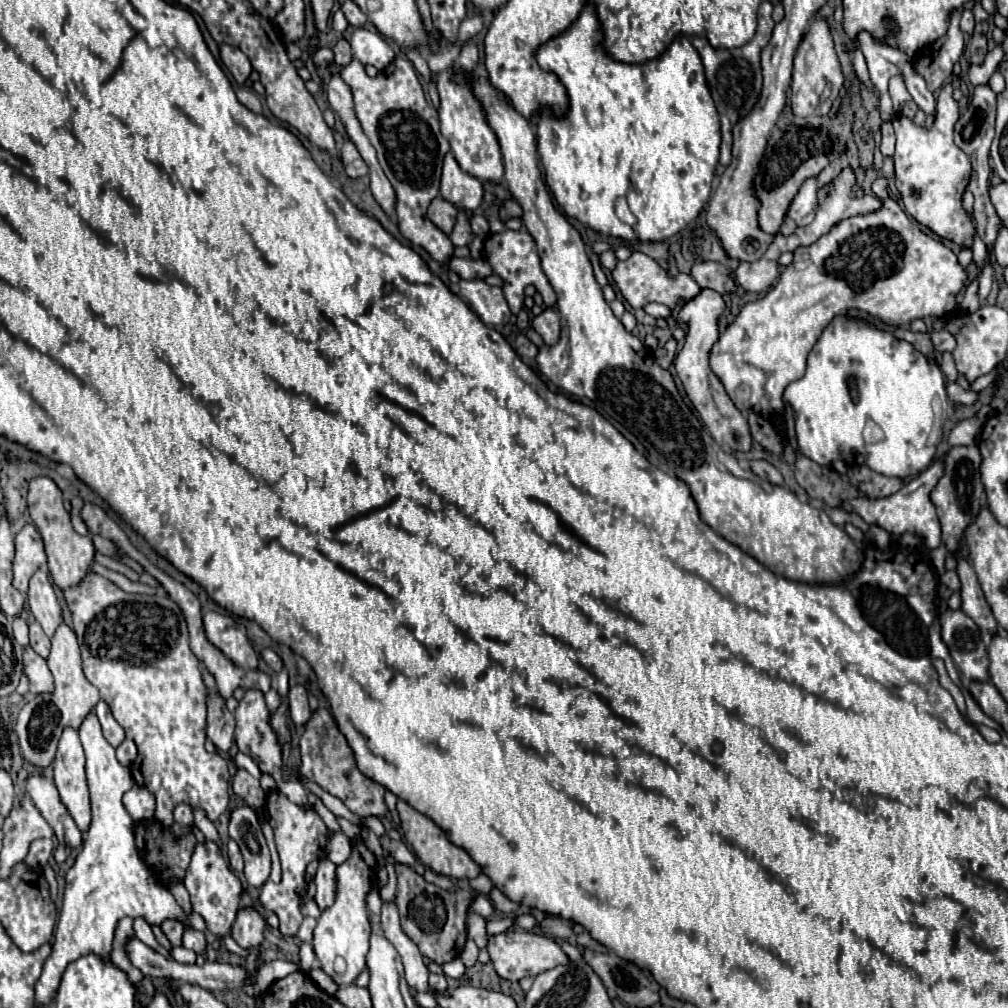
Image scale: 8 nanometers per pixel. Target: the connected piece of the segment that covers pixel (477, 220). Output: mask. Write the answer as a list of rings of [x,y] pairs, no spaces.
[[[473,214],[469,218],[472,232],[479,237],[486,237],[487,233],[490,232],[489,223],[487,219],[480,214]]]

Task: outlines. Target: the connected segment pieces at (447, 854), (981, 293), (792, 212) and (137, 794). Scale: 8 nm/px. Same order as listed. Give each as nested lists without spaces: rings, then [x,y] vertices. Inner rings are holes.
[[[400,799],[396,803],[396,811],[400,815],[404,839],[414,849],[418,861],[428,865],[432,871],[446,875],[446,877],[452,877],[452,879],[474,879],[476,875],[480,875],[480,867],[472,861],[472,857],[466,851],[462,851],[460,847],[456,847],[454,843],[450,843],[446,833],[432,819],[418,813],[414,807],[410,807],[406,801],[400,801]]]
[[[986,265],[979,277],[978,296],[981,302],[985,301],[990,294],[993,284],[993,269],[990,265]]]
[[[814,177],[814,179],[808,179],[802,185],[802,189],[798,191],[798,195],[794,197],[794,201],[788,209],[788,217],[792,217],[798,227],[804,227],[804,225],[812,223],[816,207],[818,207],[816,193],[818,193],[818,181]]]
[[[134,785],[130,791],[124,793],[122,803],[136,823],[142,819],[154,819],[154,795],[150,795],[146,787]]]

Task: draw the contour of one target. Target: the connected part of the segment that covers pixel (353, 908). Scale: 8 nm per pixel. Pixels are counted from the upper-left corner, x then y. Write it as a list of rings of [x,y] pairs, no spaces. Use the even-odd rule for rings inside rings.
[[[356,837],[352,841],[352,853],[350,857],[336,867],[336,899],[334,903],[322,911],[316,929],[314,929],[314,953],[318,961],[322,963],[322,969],[338,983],[354,983],[354,979],[362,973],[366,967],[366,953],[368,953],[368,939],[370,939],[370,921],[368,921],[368,903],[366,895],[372,889],[374,883],[374,871],[376,871],[376,857],[368,849],[362,837]],[[336,957],[346,959],[346,973],[336,975],[332,965]]]

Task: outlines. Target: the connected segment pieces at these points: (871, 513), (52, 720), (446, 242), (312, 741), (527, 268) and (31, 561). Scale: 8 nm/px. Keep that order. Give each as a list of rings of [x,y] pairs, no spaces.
[[[944,457],[936,459],[934,465],[930,465],[926,471],[922,471],[918,477],[908,481],[898,493],[880,497],[880,499],[870,499],[870,497],[856,497],[852,501],[846,501],[842,507],[846,511],[858,513],[868,525],[876,525],[886,529],[892,535],[902,535],[902,533],[914,533],[922,541],[926,541],[928,549],[936,549],[940,545],[940,523],[936,517],[934,503],[930,501],[930,493],[944,475]]]
[[[62,623],[56,631],[56,635],[51,639],[50,657],[48,657],[48,667],[54,675],[54,691],[50,693],[40,693],[34,699],[30,699],[18,713],[18,723],[16,723],[16,735],[20,739],[20,749],[24,755],[24,761],[46,769],[52,765],[60,735],[66,727],[78,729],[80,723],[84,721],[86,713],[94,709],[94,703],[98,703],[100,695],[98,689],[88,683],[88,679],[82,673],[82,661],[80,661],[80,647],[76,641],[74,631]]]
[[[396,57],[376,77],[368,77],[364,65],[354,59],[340,71],[340,75],[352,89],[356,115],[362,123],[362,129],[378,153],[382,171],[394,187],[400,233],[410,243],[422,245],[432,255],[432,259],[448,263],[452,259],[454,245],[448,235],[426,217],[426,209],[438,195],[442,161],[450,151],[450,145],[440,133],[438,111],[424,99],[424,91],[412,63],[406,57]]]
[[[324,701],[320,705],[320,709],[314,711],[310,721],[306,723],[306,731],[300,737],[300,755],[302,755],[302,763],[300,763],[302,775],[308,781],[314,781],[322,789],[326,789],[330,795],[342,799],[342,803],[346,803],[346,807],[354,815],[382,817],[386,813],[386,805],[384,805],[386,789],[380,783],[362,775],[362,771],[356,767],[354,753],[352,753],[350,745],[346,743],[346,737],[338,731],[334,717],[330,713],[330,707]]]
[[[506,229],[502,233],[490,233],[484,241],[484,255],[486,255],[486,261],[492,265],[494,273],[500,275],[506,283],[504,283],[504,293],[510,291],[524,291],[526,285],[534,285],[542,297],[544,297],[544,303],[546,307],[552,307],[556,303],[556,293],[554,289],[550,287],[542,267],[540,267],[540,257],[536,253],[536,245],[534,245],[534,239],[530,237],[530,233],[526,229],[520,229],[520,231],[512,231],[512,229]]]
[[[26,523],[16,535],[16,557],[14,557],[14,587],[22,593],[28,591],[28,581],[38,567],[46,563],[44,543],[36,525]]]

